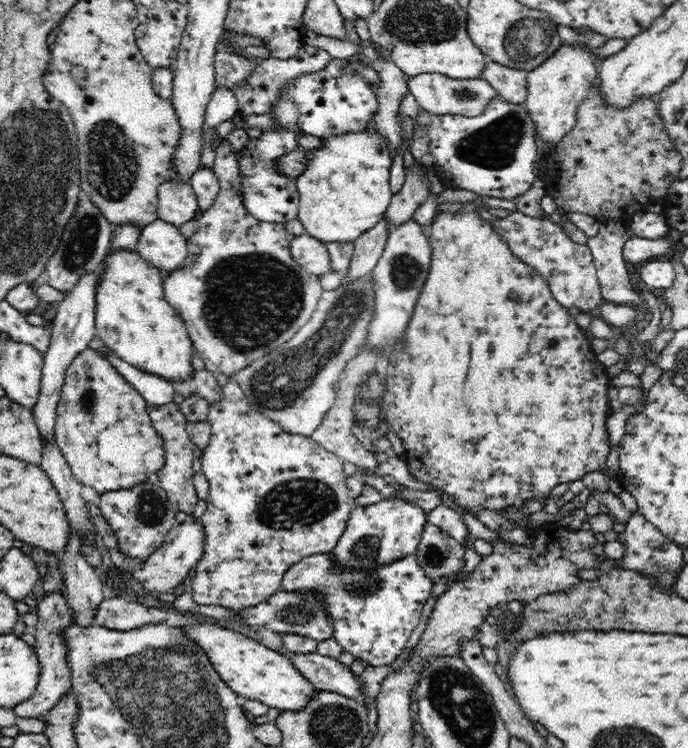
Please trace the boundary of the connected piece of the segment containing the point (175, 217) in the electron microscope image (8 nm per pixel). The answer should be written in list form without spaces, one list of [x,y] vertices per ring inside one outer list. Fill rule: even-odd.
[[[164,180],[157,191],[156,215],[158,219],[180,228],[193,220],[199,210],[195,191],[189,182]]]

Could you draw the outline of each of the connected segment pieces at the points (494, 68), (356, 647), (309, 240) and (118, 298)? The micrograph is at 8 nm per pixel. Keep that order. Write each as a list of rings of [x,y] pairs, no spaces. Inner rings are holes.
[[[492,61],[484,67],[480,77],[487,80],[504,100],[516,104],[525,102],[527,71],[508,68]]]
[[[324,553],[303,557],[291,565],[282,577],[281,589],[322,593],[328,615],[332,617],[331,637],[344,652],[354,655],[354,659],[366,661],[367,666],[380,667],[389,666],[406,648],[406,642],[420,620],[422,607],[433,596],[434,584],[415,562],[415,554],[376,570],[341,572],[333,568],[329,554]]]
[[[303,233],[290,242],[290,253],[303,270],[317,277],[330,272],[330,256],[324,243]]]
[[[119,251],[112,257],[104,258],[104,261],[106,272],[102,274],[97,288],[95,334],[116,356],[138,369],[162,376],[173,383],[192,380],[195,371],[191,361],[194,356],[193,344],[182,318],[166,300],[163,291],[165,275],[158,268],[150,266],[136,251]]]

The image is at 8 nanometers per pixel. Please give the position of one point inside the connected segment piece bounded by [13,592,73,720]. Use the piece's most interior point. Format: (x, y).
(53, 615)

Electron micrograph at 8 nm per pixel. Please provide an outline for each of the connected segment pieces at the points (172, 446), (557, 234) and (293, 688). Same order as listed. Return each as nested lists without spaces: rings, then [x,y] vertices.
[[[174,401],[162,406],[149,406],[149,415],[152,419],[155,429],[162,437],[165,446],[165,466],[160,471],[156,472],[159,485],[166,491],[166,496],[170,504],[180,512],[192,514],[194,507],[198,504],[198,495],[194,489],[192,478],[194,469],[192,462],[194,461],[194,443],[191,441],[187,433],[187,422],[184,413],[180,411],[178,404]]]
[[[509,214],[506,218],[496,220],[491,230],[507,244],[508,251],[515,259],[525,266],[530,266],[535,274],[545,280],[551,298],[554,298],[559,306],[577,306],[582,312],[589,313],[604,301],[592,254],[588,246],[572,242],[560,226],[562,224],[552,224],[549,219],[538,220],[526,214]]]
[[[203,622],[186,625],[185,628],[188,628],[189,636],[204,649],[220,679],[240,699],[256,700],[268,708],[278,708],[280,712],[300,712],[317,698],[318,690],[284,653],[225,626]]]

